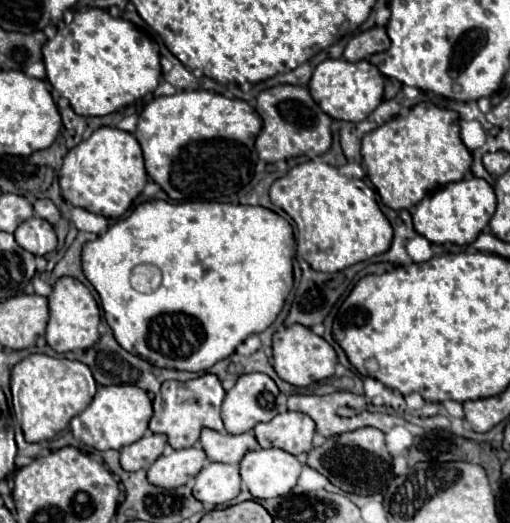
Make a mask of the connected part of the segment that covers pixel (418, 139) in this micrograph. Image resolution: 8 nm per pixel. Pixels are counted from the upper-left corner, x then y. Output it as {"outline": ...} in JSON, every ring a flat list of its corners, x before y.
{"outline":[[430,101,416,103,408,115,394,117,362,139,362,163,380,199,392,209,410,209,434,187,460,181,472,165,472,155,460,139,458,115]]}

